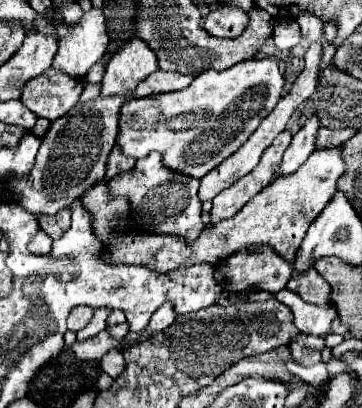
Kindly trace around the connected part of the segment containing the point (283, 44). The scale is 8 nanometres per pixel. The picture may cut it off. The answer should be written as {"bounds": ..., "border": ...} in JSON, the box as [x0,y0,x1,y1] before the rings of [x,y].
{"bounds":[274,19,302,51],"border":[[[294,19],[274,21],[274,45],[278,51],[288,51],[300,41],[302,41],[302,33]]]}

